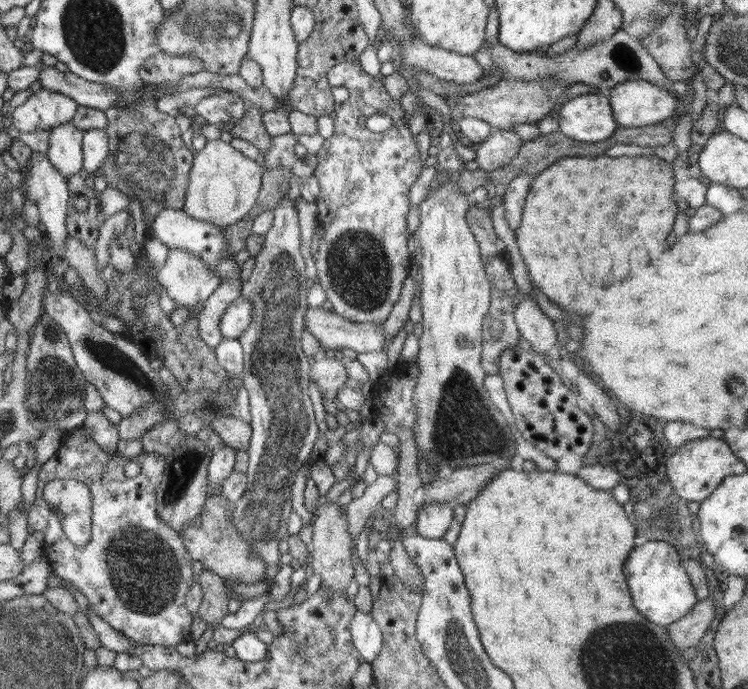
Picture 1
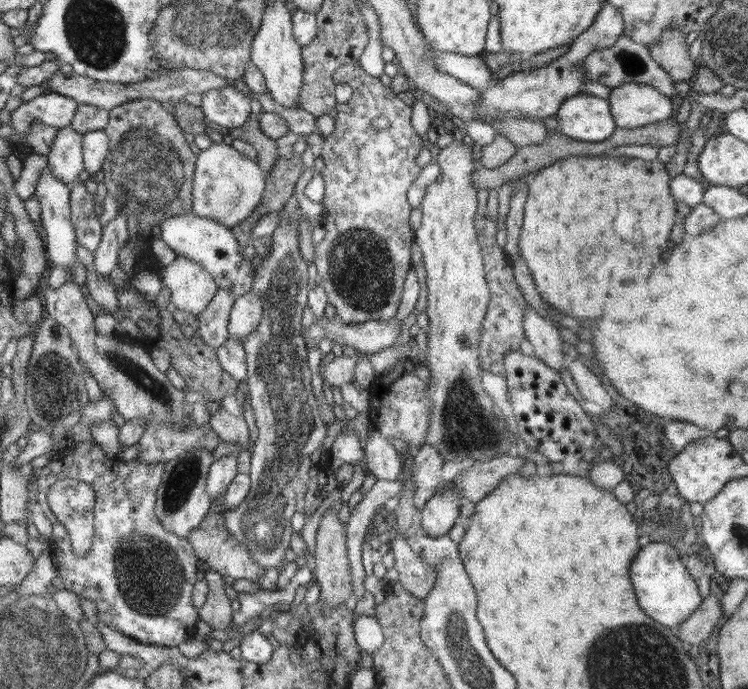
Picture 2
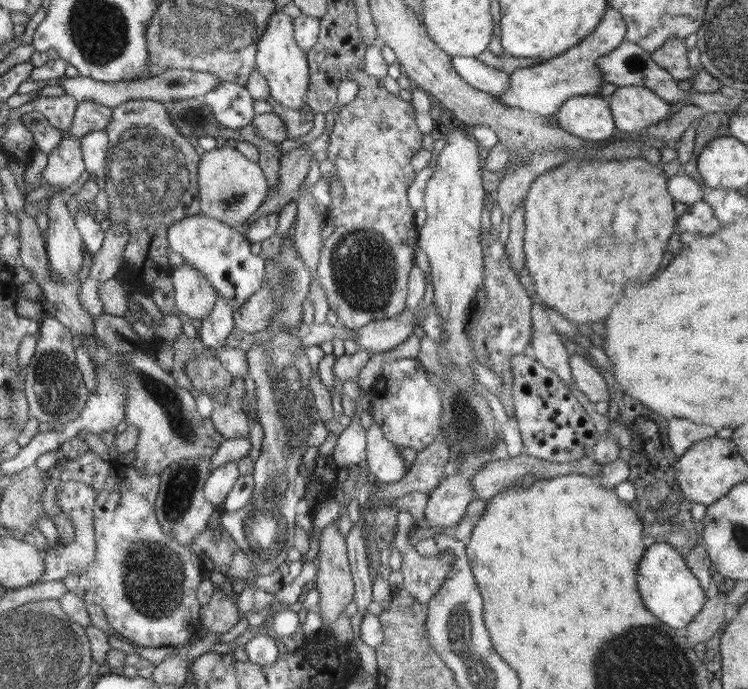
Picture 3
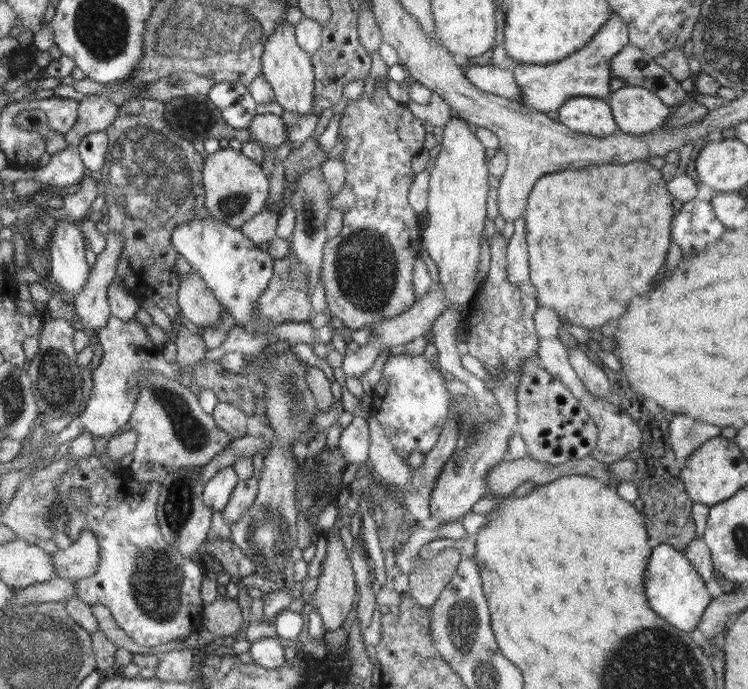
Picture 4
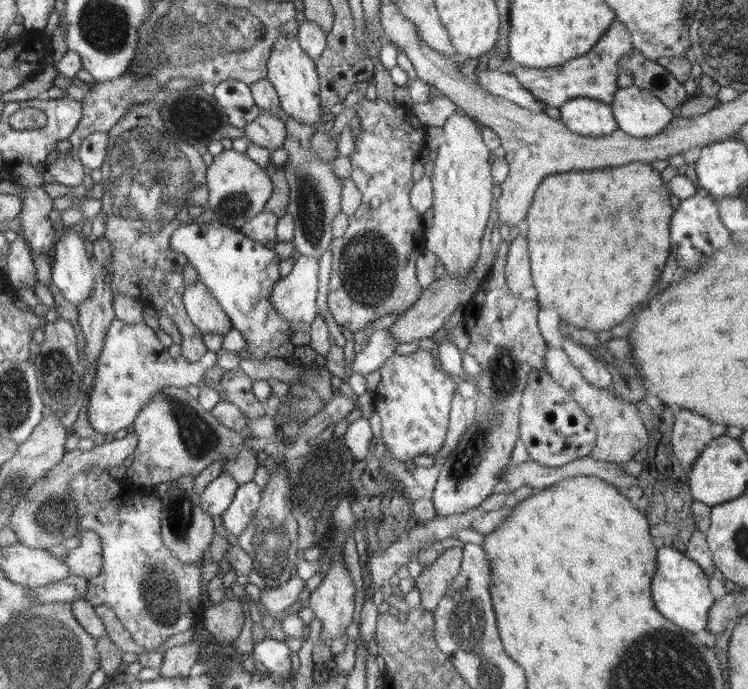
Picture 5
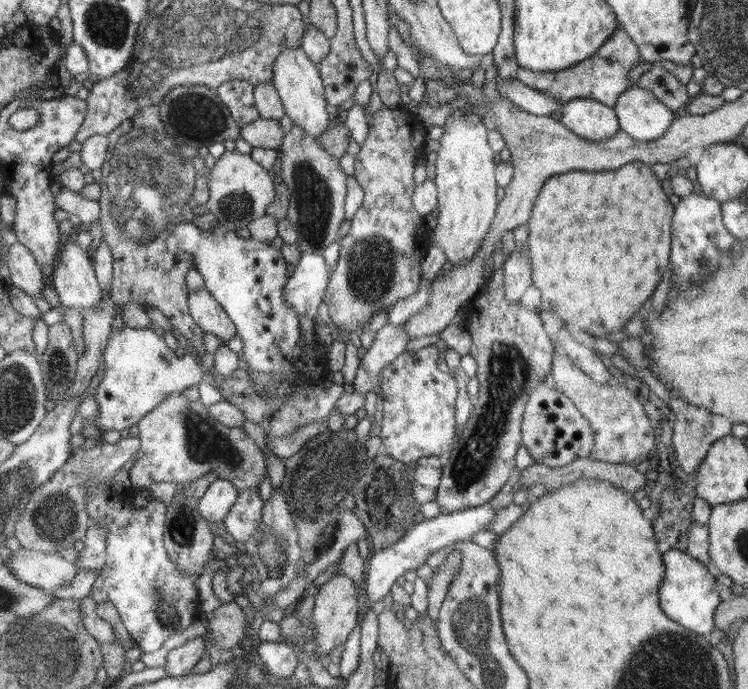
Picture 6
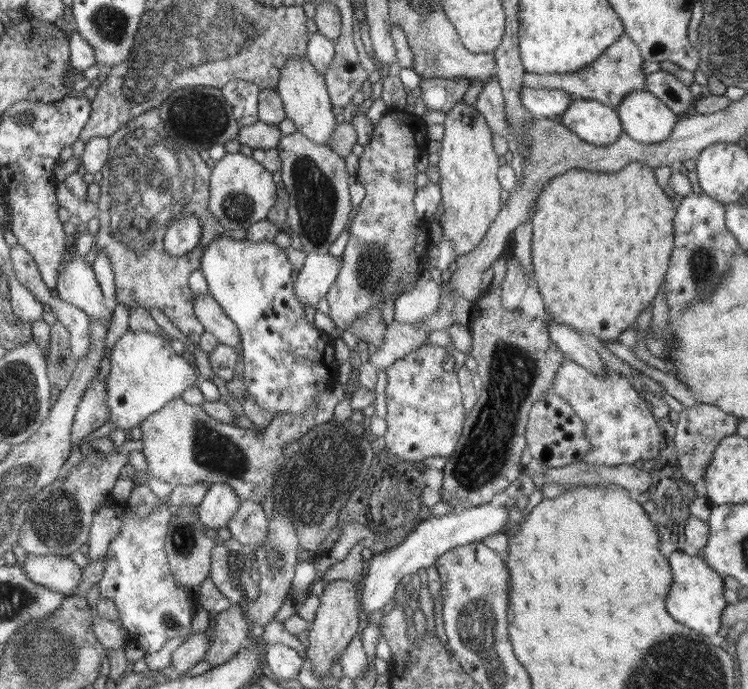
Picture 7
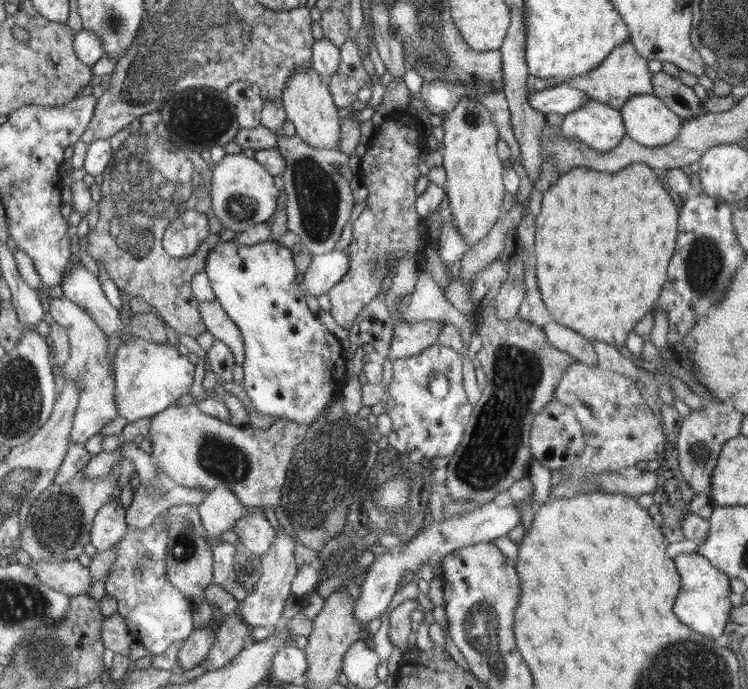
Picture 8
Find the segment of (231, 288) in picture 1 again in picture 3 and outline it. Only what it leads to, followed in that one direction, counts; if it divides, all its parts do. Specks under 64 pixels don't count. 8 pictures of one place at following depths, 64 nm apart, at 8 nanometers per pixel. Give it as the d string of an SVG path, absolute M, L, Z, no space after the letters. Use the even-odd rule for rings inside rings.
M221 297L217 299L214 310L200 323L198 338L208 349L224 348L229 335L235 328L233 308Z

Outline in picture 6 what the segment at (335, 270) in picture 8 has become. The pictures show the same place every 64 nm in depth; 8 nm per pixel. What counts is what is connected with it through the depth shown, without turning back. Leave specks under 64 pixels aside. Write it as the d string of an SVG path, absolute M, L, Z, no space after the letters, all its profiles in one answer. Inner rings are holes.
M303 253L285 287L285 300L299 318L308 315L313 319L317 316L330 278L330 269L323 255Z

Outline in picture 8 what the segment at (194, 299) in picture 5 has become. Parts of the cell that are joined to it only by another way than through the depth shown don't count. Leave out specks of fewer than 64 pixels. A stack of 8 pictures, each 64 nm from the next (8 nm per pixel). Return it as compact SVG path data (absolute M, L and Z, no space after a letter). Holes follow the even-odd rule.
M217 301L199 302L199 311L207 332L230 348L235 365L242 365L245 360L245 345L238 326L226 315L226 311Z

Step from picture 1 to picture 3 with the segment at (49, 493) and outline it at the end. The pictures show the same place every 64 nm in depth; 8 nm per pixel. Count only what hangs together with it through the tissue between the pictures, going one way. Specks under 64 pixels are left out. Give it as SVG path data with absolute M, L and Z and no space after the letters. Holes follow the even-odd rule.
M62 482L56 488L56 504L60 511L64 511L65 518L72 521L74 525L74 540L70 544L56 544L51 546L44 553L44 563L46 564L46 573L33 584L41 584L41 582L50 582L52 580L61 580L69 575L82 575L87 572L90 562L94 562L96 556L96 541L94 530L94 518L92 511L95 505L94 489L87 484L80 482Z

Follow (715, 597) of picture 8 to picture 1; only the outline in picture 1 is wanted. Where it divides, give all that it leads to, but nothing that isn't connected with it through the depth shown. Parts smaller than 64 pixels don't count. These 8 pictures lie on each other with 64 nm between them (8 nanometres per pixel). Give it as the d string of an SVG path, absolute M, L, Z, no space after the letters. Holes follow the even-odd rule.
M648 540L641 546L635 546L624 562L624 575L634 607L654 624L666 627L688 614L698 602L690 576L682 566L682 559L672 543Z

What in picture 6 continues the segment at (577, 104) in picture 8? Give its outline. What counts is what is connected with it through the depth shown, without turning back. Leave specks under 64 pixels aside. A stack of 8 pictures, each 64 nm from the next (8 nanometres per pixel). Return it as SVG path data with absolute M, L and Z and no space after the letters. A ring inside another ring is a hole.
M497 74L495 78L497 89L501 97L507 98L516 106L536 116L550 116L551 112L558 112L562 108L562 101L550 94L543 94L534 88L529 88L518 80L502 80Z

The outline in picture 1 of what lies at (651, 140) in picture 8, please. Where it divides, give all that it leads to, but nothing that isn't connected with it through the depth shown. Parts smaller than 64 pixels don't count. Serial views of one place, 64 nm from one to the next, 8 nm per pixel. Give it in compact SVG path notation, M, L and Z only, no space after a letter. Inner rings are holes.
M626 80L607 92L614 120L620 127L660 123L674 114L673 92L660 89L648 80Z

